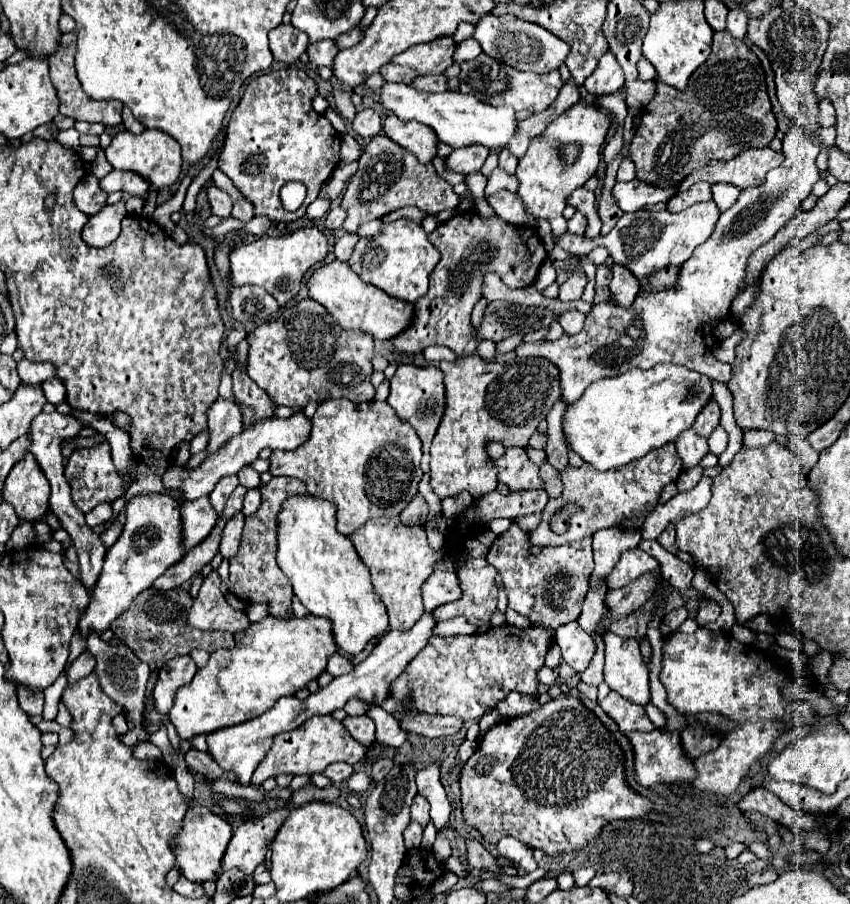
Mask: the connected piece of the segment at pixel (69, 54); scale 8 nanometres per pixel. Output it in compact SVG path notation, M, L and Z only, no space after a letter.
M68 32L60 36L60 46L56 50L56 54L48 60L50 62L50 78L52 84L56 86L58 98L60 98L60 114L70 116L74 120L86 120L86 122L102 122L106 126L118 126L122 124L122 102L116 100L92 100L84 94L80 80L76 76L76 68L74 68L74 54L76 54L76 34Z

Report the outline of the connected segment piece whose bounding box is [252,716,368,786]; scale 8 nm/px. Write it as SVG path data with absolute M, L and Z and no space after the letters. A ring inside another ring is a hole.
M316 716L308 718L304 726L288 732L288 734L278 734L268 756L260 762L252 776L252 786L260 786L268 778L276 778L280 774L316 774L324 772L326 766L334 762L346 762L346 764L358 764L366 756L366 746L356 742L348 730L344 730L344 724L338 722L334 716Z

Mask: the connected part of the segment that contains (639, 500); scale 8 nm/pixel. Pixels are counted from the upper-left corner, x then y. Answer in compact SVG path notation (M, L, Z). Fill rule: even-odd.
M674 442L668 446L662 446L660 450L652 450L652 454L646 454L644 458L640 458L628 466L620 466L616 470L600 472L588 464L582 464L580 468L566 466L560 472L564 490L562 490L560 498L548 500L548 506L542 512L542 522L538 524L536 530L530 532L530 542L538 544L538 546L560 546L560 544L580 540L584 536L592 536L596 530L606 528L606 524L620 524L620 528L624 528L624 530L630 530L630 528L640 530L644 518L656 508L662 488L666 484L674 482L680 472L682 472L682 460L676 452ZM652 464L654 464L654 470L652 470ZM566 502L576 502L580 506L580 512L572 516L568 532L558 536L550 530L548 524L550 524L552 514L558 508L562 508Z

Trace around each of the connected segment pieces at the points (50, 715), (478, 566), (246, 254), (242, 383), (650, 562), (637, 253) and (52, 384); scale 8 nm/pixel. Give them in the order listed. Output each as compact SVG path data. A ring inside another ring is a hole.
M60 674L60 676L58 676L58 680L56 680L52 686L48 686L48 688L44 690L45 702L44 712L42 712L44 720L55 719L58 712L58 703L60 701L62 692L67 685L67 678L64 678L64 674Z
M468 558L456 574L462 580L462 598L438 606L432 612L434 618L440 622L462 616L476 628L486 626L498 604L496 568L486 558Z
M300 228L288 236L262 236L250 244L238 244L230 250L230 270L234 276L234 284L256 284L266 288L280 306L284 306L290 298L294 298L300 290L302 278L310 266L322 262L326 256L326 236L316 228Z
M236 368L232 380L234 380L234 396L244 414L244 428L258 422L260 418L274 416L276 404L270 400L270 396L260 396L260 386L256 386L256 382L250 376L242 374Z
M632 548L626 550L618 564L614 566L612 574L608 576L608 586L610 588L622 588L628 582L634 582L636 578L640 578L640 574L648 574L652 570L658 570L660 562L656 558L652 558L650 554L646 554L640 548Z
M702 202L694 204L682 212L650 212L640 210L632 214L624 214L614 230L608 236L598 236L592 246L602 244L610 250L610 256L614 258L614 264L620 264L628 268L638 280L650 278L658 270L670 268L670 266L682 266L684 260L688 260L698 244L704 242L714 230L714 224L720 216L720 210L716 202Z
M50 378L50 380L42 382L42 388L44 388L48 402L52 402L52 404L64 402L64 384L58 378Z

